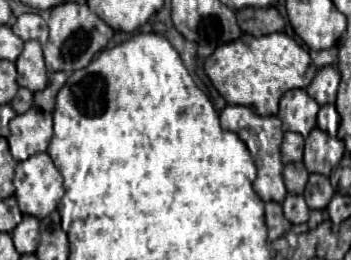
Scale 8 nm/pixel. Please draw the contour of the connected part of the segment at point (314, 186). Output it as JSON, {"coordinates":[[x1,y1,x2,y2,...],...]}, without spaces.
{"coordinates":[[311,174,309,182,307,182,307,188,303,192,303,196,307,200,307,206,311,210,325,210,327,204,331,202,333,194,335,194,335,190,329,184,329,178,321,176,321,174]]}

